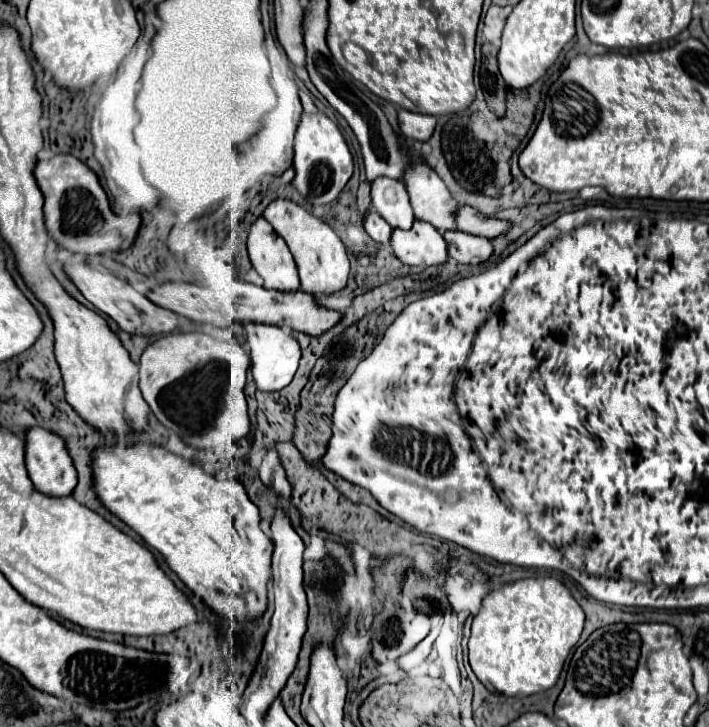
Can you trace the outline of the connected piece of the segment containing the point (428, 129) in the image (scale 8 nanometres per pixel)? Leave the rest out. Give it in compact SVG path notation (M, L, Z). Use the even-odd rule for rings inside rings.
M399 110L399 126L401 126L401 134L407 140L419 140L425 142L431 138L433 130L435 130L435 116L427 116L427 114L415 114L409 110Z

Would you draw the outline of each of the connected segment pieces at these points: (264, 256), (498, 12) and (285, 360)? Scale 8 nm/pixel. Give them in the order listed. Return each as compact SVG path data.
M257 218L249 226L247 250L253 268L265 280L267 288L281 292L299 290L299 274L285 240L271 228L265 218Z
M491 4L491 8L485 14L485 26L483 26L483 34L485 34L485 38L489 42L499 42L507 16L509 16L507 8L501 8L501 6Z
M257 322L245 324L245 336L247 336L247 346L249 346L249 356L251 356L251 372L257 382L257 388L265 392L283 390L293 380L293 374L301 358L301 350L295 338L279 326L257 324Z

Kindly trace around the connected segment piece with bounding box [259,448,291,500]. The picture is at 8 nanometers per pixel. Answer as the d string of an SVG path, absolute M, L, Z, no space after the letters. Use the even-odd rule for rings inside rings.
M271 448L265 452L265 456L263 456L263 460L261 460L259 478L261 478L261 482L263 482L269 490L277 492L277 496L281 496L281 498L285 498L285 500L291 498L291 486L289 486L289 482L287 482L287 478L285 478L285 472L283 472L281 464L279 464L277 452L273 452Z

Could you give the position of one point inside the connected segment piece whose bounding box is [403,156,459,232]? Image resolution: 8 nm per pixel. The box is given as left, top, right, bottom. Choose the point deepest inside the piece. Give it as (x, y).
(431, 201)

